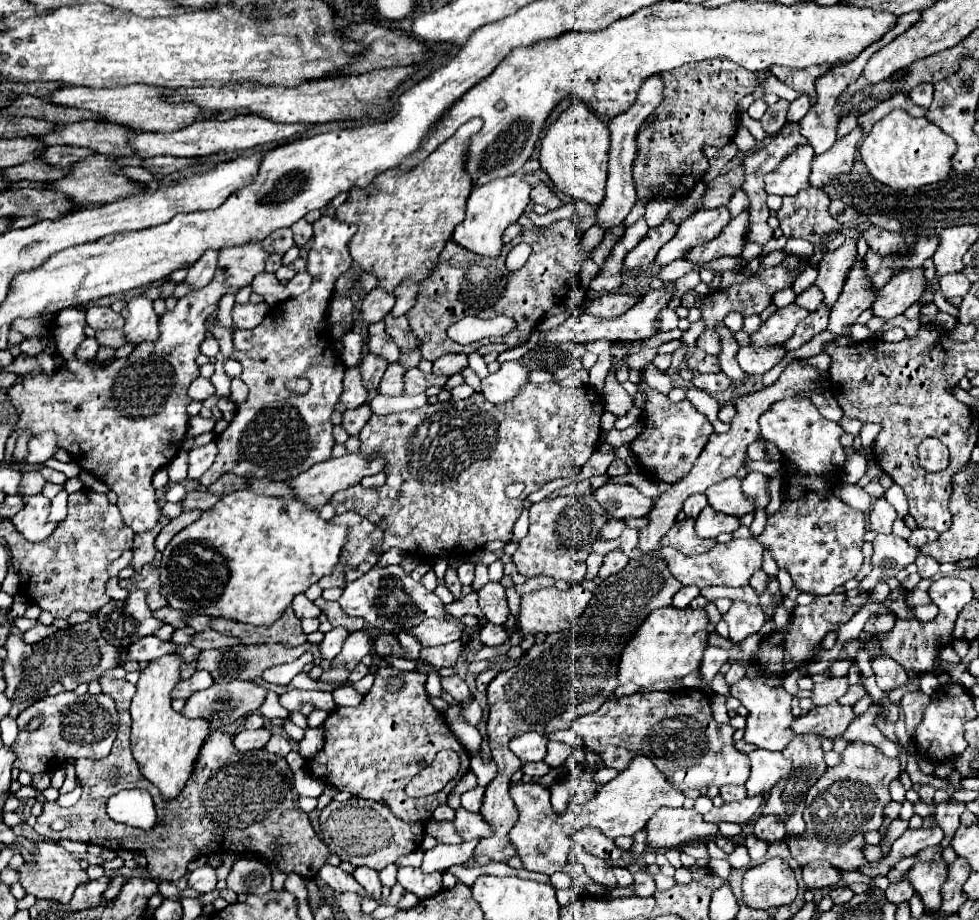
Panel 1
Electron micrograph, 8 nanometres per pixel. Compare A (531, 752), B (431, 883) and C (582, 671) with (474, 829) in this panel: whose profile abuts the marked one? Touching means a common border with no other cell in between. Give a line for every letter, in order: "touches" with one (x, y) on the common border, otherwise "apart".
A: apart
B: apart
C: touches (488, 824)

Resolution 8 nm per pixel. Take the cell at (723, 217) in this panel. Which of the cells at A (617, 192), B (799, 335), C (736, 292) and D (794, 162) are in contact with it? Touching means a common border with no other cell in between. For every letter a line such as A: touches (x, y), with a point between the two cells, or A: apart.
A: apart
B: apart
C: apart
D: apart

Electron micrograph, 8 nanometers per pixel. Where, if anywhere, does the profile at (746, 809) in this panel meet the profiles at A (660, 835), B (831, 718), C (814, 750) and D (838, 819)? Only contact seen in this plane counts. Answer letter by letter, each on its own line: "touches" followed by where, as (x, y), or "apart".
A: touches (708, 821)
B: apart
C: touches (761, 804)
D: apart

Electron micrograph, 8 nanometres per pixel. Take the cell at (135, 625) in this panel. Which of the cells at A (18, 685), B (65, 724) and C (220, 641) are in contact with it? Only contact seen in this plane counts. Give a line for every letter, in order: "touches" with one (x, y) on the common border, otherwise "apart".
A: touches (103, 636)
B: apart
C: apart

